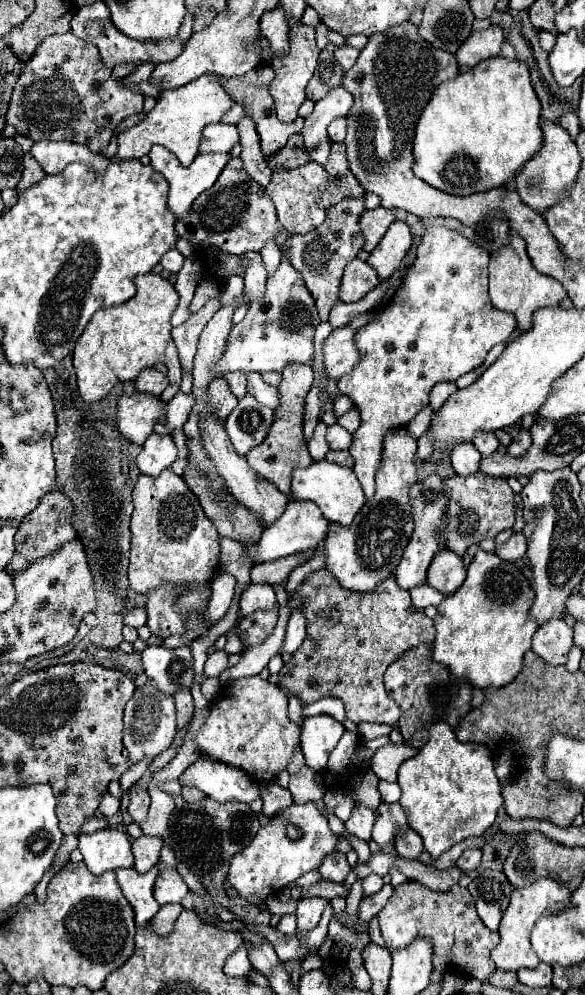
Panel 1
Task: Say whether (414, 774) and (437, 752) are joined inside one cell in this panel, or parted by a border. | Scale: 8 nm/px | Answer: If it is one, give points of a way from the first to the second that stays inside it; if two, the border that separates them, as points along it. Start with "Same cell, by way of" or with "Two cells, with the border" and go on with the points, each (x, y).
Same cell, by way of (420, 759)

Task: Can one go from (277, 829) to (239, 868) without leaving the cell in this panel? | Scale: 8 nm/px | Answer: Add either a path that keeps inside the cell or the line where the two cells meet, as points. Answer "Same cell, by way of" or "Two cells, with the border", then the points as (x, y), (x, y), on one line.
Same cell, by way of (250, 858)

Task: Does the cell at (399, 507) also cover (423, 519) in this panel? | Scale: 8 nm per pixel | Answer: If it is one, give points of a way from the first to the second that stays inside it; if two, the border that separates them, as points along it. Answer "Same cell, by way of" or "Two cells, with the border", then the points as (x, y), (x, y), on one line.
Two cells, with the border (393, 576), (395, 569), (400, 565), (404, 550), (414, 531), (414, 515), (410, 492), (413, 487), (416, 487), (420, 478)

